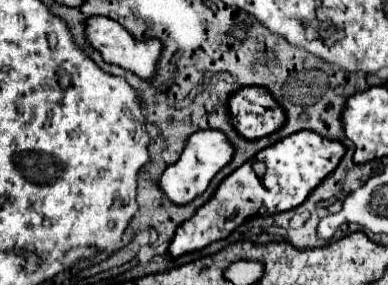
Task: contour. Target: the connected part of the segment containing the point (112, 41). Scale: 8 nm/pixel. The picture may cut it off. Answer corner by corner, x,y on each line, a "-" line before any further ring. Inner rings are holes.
89,17
85,23
85,41
101,53
103,61
119,65
135,75
139,75
141,79
151,79
155,75
155,63
157,57
161,53
161,43
159,39
147,39
147,41
137,41
133,39
117,21
109,19
109,17

